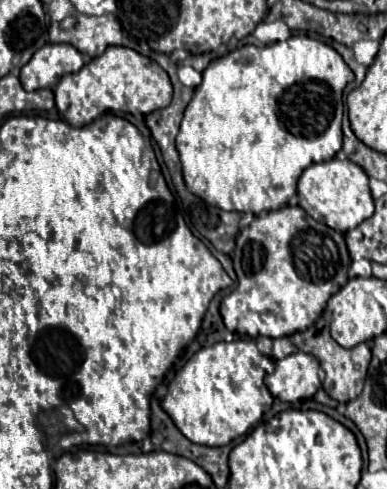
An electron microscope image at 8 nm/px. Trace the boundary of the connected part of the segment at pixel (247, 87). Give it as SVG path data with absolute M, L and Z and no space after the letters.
M300 34L291 35L285 41L277 41L277 43L269 43L265 47L257 47L257 45L243 45L235 51L231 51L229 55L213 61L205 71L203 71L203 83L195 89L195 95L191 99L191 103L185 109L185 117L181 121L181 129L177 135L177 151L181 157L181 165L183 165L183 177L185 177L185 185L187 189L201 197L205 203L219 207L223 211L239 211L239 213L261 213L261 211L273 211L273 209L281 209L283 205L287 205L287 201L297 193L297 179L303 173L305 167L309 167L311 163L323 163L335 157L335 153L341 149L341 117L343 117L343 89L353 81L351 69L347 67L347 63L341 59L341 55L311 37Z

